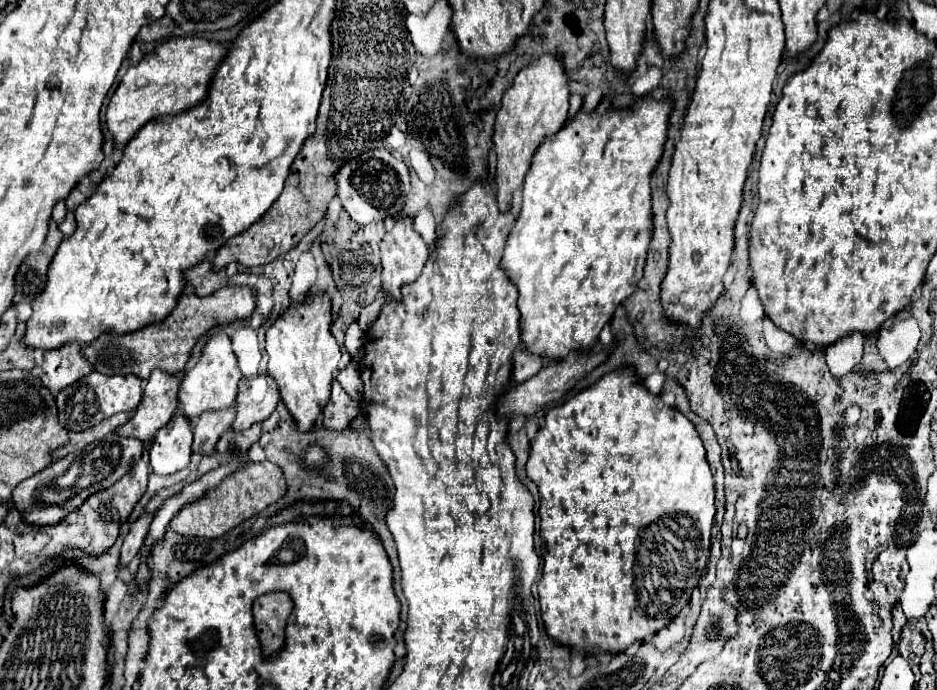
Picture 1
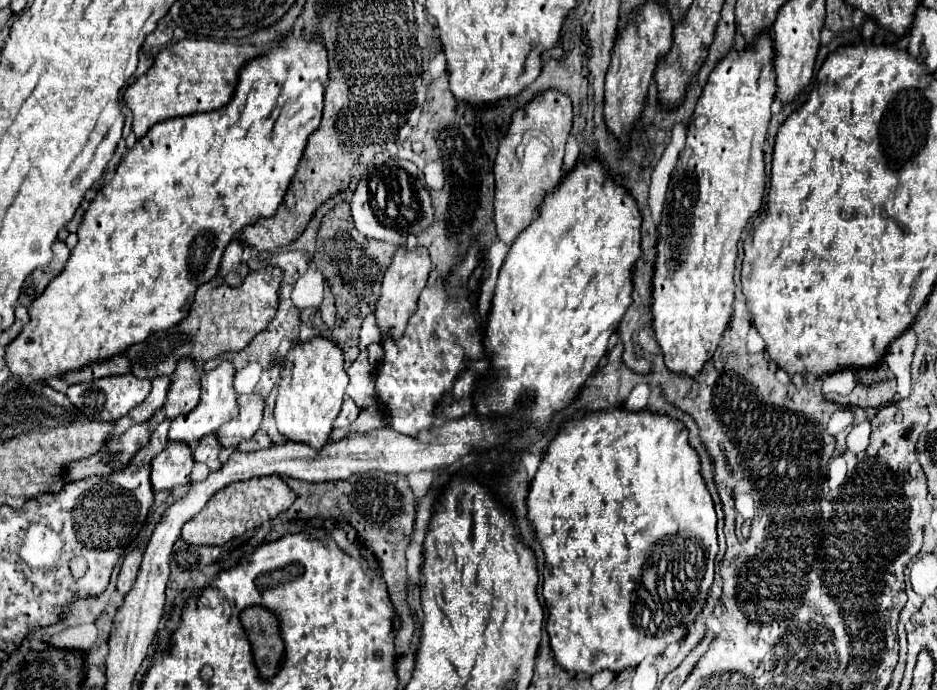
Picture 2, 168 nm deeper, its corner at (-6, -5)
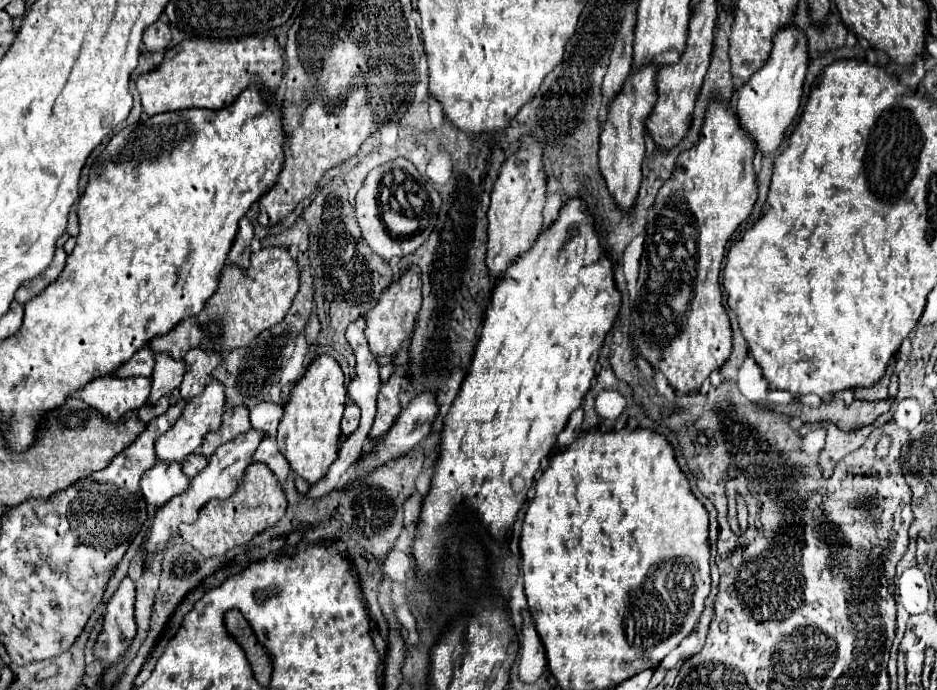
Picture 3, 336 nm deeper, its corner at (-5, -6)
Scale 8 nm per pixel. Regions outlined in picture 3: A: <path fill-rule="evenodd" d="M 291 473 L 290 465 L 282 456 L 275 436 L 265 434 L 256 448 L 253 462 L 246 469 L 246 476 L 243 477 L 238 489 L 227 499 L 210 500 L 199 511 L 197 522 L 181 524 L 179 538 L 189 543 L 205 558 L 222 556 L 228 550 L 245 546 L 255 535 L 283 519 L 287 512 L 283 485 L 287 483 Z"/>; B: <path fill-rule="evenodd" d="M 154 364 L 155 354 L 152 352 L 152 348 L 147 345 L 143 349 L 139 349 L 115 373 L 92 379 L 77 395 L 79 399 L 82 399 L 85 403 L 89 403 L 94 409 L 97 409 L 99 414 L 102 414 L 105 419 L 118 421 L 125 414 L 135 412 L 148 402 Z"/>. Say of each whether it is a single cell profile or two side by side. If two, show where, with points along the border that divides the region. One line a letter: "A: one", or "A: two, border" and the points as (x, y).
A: two, border (253, 462), (263, 462), (274, 473), (282, 486)
B: two, border (113, 374), (120, 377), (140, 375), (150, 378)

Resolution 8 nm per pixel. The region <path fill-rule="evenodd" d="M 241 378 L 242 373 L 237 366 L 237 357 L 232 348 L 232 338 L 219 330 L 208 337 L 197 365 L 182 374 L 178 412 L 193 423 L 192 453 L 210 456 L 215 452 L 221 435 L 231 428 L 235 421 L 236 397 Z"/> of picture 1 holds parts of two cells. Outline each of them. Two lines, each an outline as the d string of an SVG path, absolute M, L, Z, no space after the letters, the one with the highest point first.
M219 330L208 337L197 365L182 374L182 383L178 393L178 412L194 423L202 413L232 407L236 404L238 383L241 378L242 373L237 366L237 357L232 348L232 338Z
M236 404L228 409L202 413L193 423L192 453L198 453L199 456L213 454L221 435L235 421L235 415Z

